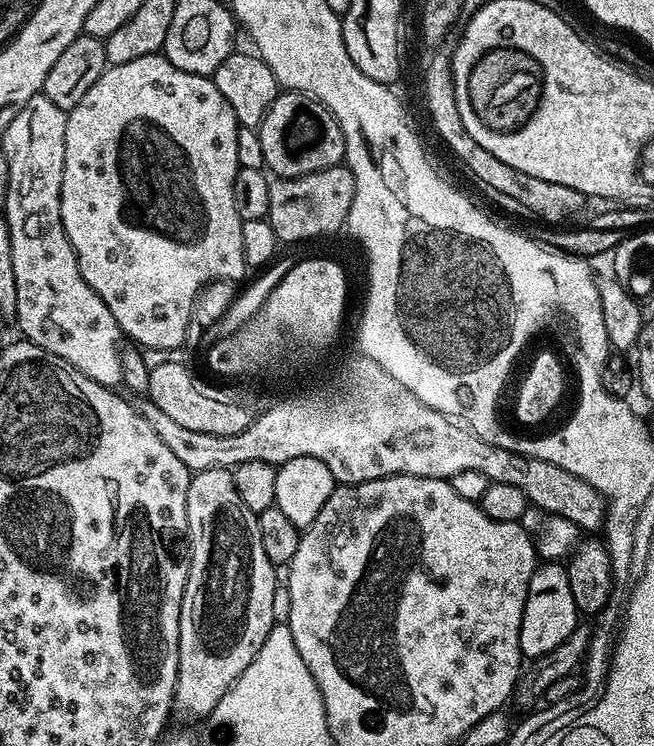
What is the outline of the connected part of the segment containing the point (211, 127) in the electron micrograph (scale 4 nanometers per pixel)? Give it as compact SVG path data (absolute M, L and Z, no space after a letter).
M163 54L134 58L134 62L122 62L105 68L104 73L86 90L82 102L74 106L68 113L66 122L66 162L62 170L60 183L60 217L66 230L66 238L70 238L70 246L74 246L74 254L78 258L78 266L82 270L82 278L106 302L110 314L114 314L114 322L121 333L128 336L133 345L141 349L153 348L160 354L168 354L171 348L185 343L186 326L190 320L191 307L195 296L204 285L213 280L243 281L246 265L242 254L242 226L244 221L234 206L234 178L240 169L238 162L238 130L240 125L234 118L234 110L230 110L230 102L222 98L218 86L211 76L190 74L186 70L178 70L174 62L170 62Z

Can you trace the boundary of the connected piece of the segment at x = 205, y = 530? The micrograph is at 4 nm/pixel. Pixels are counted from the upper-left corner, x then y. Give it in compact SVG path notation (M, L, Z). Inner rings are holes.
M226 468L202 470L193 475L186 494L188 515L188 542L196 542L196 555L188 557L188 581L182 594L180 607L180 633L178 634L178 678L174 712L184 720L203 721L212 713L214 706L222 702L222 694L230 690L242 670L254 662L254 654L262 650L266 634L270 634L276 612L277 565L266 558L262 547L262 530L258 530L258 515L250 510L235 488L233 473ZM208 598L210 604L218 604L214 630L194 630L192 624L198 618L198 602Z

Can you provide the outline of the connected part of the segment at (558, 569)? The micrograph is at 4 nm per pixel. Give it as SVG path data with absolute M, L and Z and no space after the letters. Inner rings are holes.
M541 563L530 578L526 594L526 606L522 614L520 631L520 650L525 657L535 658L554 650L576 629L578 613L574 606L574 594L570 594L568 569L563 563Z

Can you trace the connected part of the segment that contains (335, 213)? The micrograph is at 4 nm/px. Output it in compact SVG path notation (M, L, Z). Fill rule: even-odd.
M335 164L317 172L294 178L276 178L269 183L270 206L268 225L281 245L296 244L299 240L316 240L345 227L350 206L354 202L354 174L343 164Z

